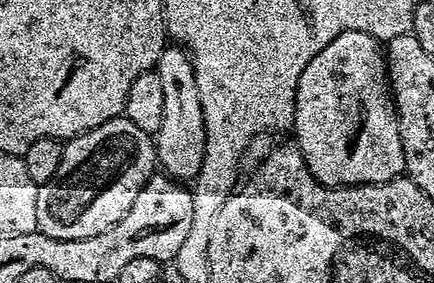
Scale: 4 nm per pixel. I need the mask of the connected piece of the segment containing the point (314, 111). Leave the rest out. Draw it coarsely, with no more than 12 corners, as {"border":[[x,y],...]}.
{"border":[[342,32],[302,72],[291,129],[321,186],[404,174],[386,54]]}

